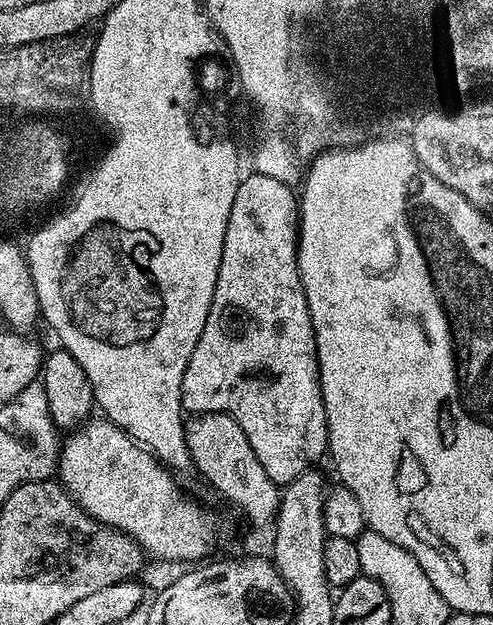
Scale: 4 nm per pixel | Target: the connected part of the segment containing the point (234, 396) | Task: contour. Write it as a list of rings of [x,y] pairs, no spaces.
[[[255,172],[241,177],[238,192],[234,192],[234,208],[230,208],[230,220],[226,224],[226,236],[222,244],[222,264],[218,268],[218,284],[214,284],[214,300],[210,304],[210,312],[206,316],[206,328],[202,328],[202,336],[198,336],[198,344],[194,344],[194,356],[190,356],[190,364],[186,364],[186,376],[182,376],[182,404],[189,415],[197,414],[229,414],[238,424],[242,424],[242,432],[246,432],[246,440],[250,440],[250,448],[254,448],[254,456],[258,456],[258,464],[266,468],[266,476],[283,488],[302,472],[313,469],[320,457],[328,454],[328,425],[326,424],[326,404],[322,404],[322,388],[320,373],[316,359],[316,333],[310,320],[310,308],[306,304],[306,292],[302,288],[302,276],[298,268],[298,227],[300,211],[298,194],[291,185],[282,180],[274,180],[274,176],[262,176]]]

